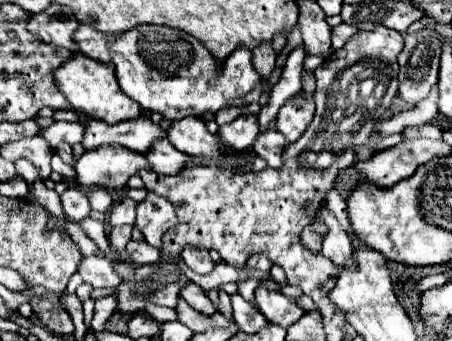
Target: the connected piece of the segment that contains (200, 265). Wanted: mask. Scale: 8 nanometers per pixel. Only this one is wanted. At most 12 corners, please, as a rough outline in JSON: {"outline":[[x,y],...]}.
{"outline":[[184,247],[180,257],[196,273],[214,269],[208,251]]}

